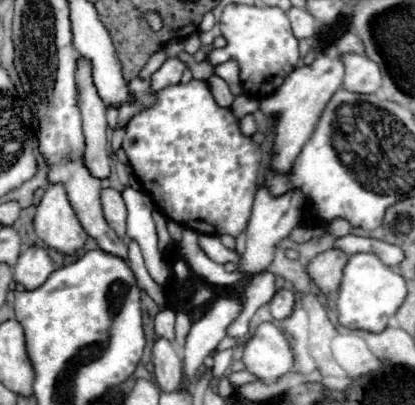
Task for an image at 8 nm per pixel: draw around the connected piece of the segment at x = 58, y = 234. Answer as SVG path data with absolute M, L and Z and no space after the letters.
M63 184L45 188L35 214L35 232L47 246L63 254L73 254L85 244L87 232L79 224Z

